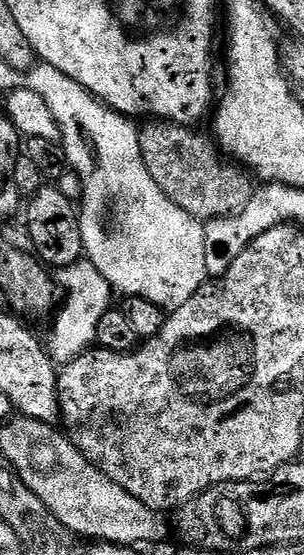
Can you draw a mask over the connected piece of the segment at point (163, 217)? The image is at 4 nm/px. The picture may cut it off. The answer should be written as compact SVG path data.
M40 62L33 65L32 69L27 71L26 82L27 89L32 90L42 100L42 104L50 112L50 116L55 120L56 126L60 129L60 145L64 151L65 163L80 177L80 190L84 193L84 207L81 205L78 210L80 219L80 235L82 236L82 244L84 245L84 254L87 261L94 264L94 268L98 268L98 272L102 272L102 276L106 276L106 280L112 286L113 291L120 296L142 297L149 301L150 304L159 306L164 312L171 312L179 308L182 304L186 304L186 300L190 300L190 296L201 293L206 283L209 281L206 272L206 255L203 253L202 240L204 239L204 222L201 219L190 216L190 212L186 212L182 208L178 208L178 204L174 204L170 200L170 196L166 196L166 192L162 192L162 188L158 188L158 184L154 184L150 174L146 172L146 166L142 160L142 150L140 148L140 131L137 123L133 119L111 110L105 106L100 99L95 98L86 88L82 88L82 84L78 84L78 80L70 80L70 76L66 76L66 72L58 72L58 68L54 68L50 64Z

